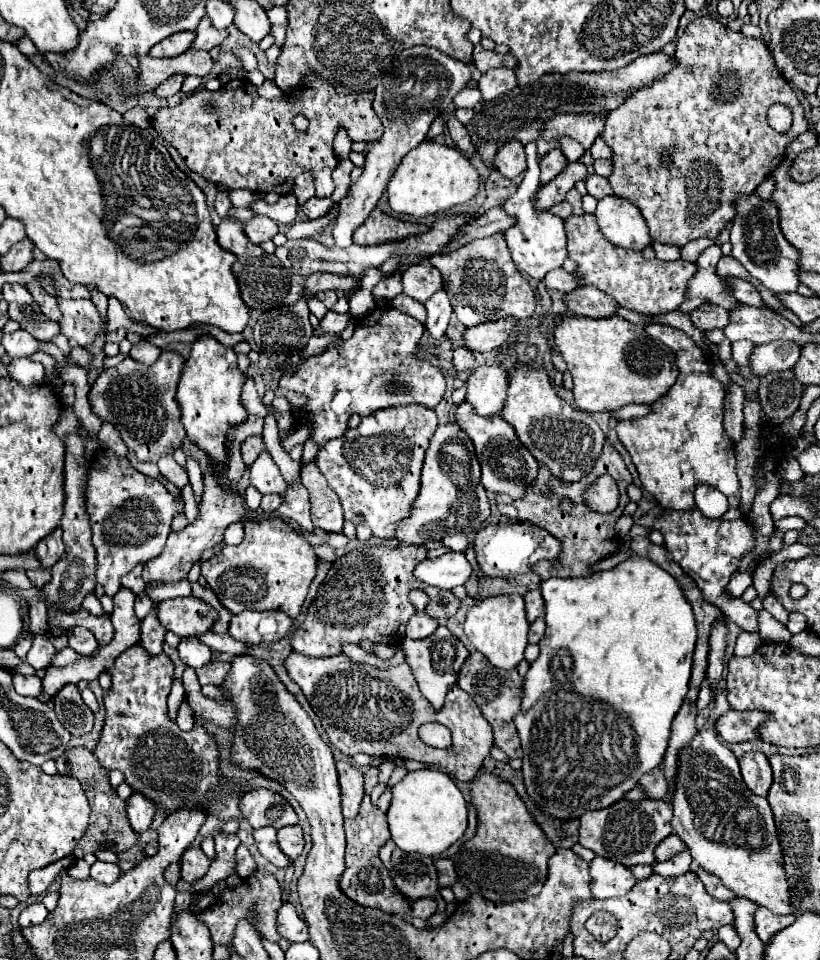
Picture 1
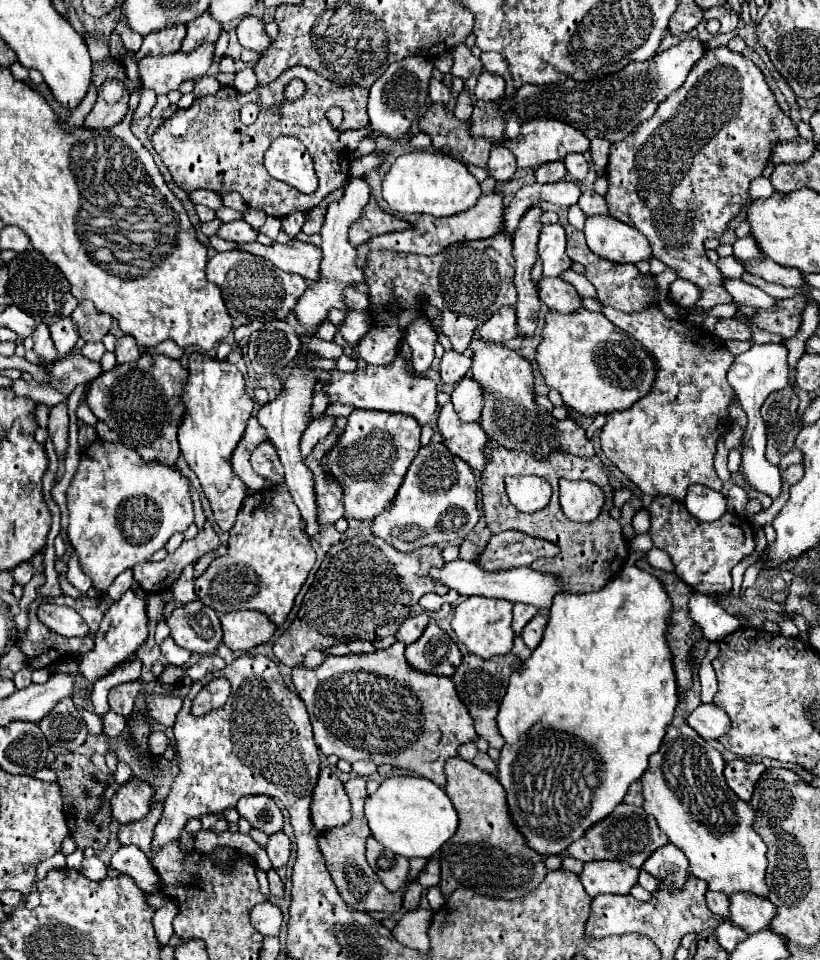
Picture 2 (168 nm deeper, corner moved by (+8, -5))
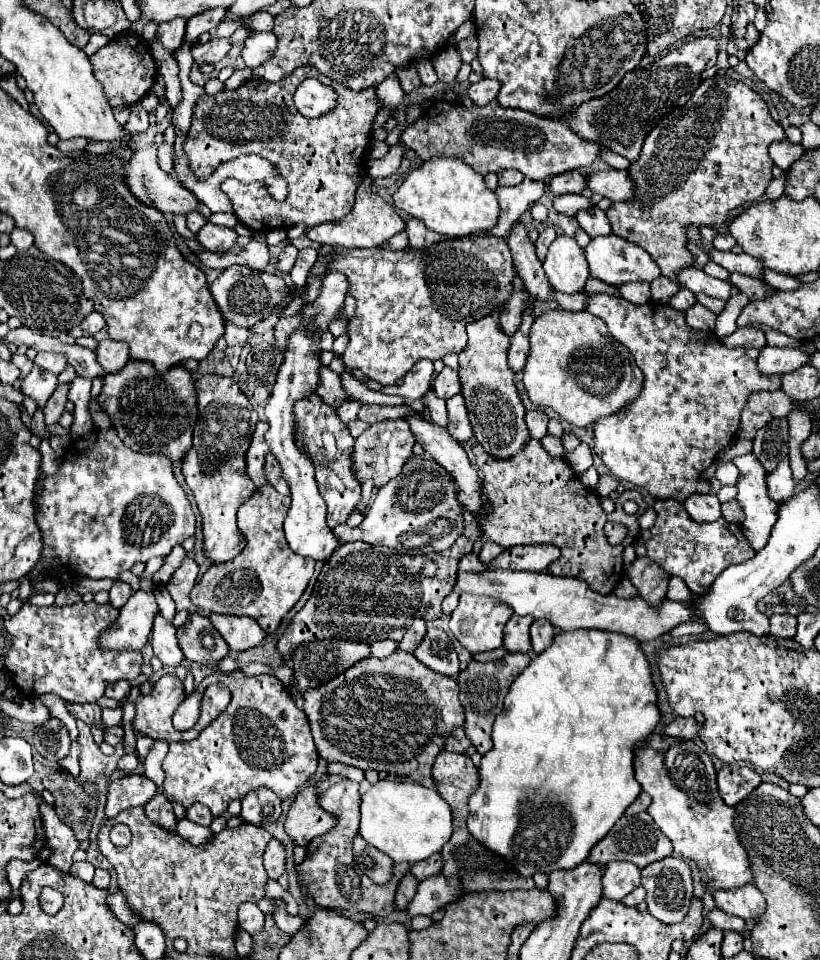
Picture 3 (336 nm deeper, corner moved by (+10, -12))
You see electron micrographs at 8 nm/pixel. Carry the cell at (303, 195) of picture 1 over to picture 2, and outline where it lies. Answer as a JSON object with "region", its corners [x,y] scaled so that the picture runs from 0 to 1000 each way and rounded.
{"region":[[[359,220],[356,224],[351,224],[351,226],[344,228],[344,241],[354,249],[359,249],[368,241],[368,234],[371,234],[371,222],[366,222],[366,220]]]}

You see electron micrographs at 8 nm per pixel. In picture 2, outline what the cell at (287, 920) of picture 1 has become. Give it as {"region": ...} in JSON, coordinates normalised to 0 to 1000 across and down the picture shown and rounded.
{"region":[[[322,939],[322,941],[315,941],[312,945],[307,945],[305,959],[315,972],[339,976],[341,964],[344,964],[344,949],[337,943],[332,943],[329,939]]]}

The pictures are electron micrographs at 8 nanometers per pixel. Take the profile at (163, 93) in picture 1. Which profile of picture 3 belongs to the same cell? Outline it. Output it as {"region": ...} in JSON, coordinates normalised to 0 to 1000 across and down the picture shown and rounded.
{"region":[[[261,40],[251,46],[241,46],[234,50],[234,56],[237,52],[241,54],[239,56],[239,67],[246,69],[246,67],[263,67],[266,63],[271,63],[276,58],[276,54],[280,52],[283,44],[278,40]]]}

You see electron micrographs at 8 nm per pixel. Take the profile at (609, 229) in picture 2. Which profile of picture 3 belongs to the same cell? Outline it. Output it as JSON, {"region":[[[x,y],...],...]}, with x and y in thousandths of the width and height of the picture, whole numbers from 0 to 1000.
{"region":[[[749,244],[722,248],[712,263],[720,275],[720,285],[746,298],[756,298],[761,294],[776,294],[776,292],[795,294],[800,288],[805,288],[802,275],[798,275],[798,271],[793,271],[793,267],[788,267],[788,263],[778,258],[778,254],[763,254],[763,250],[754,250],[754,246]]]}

